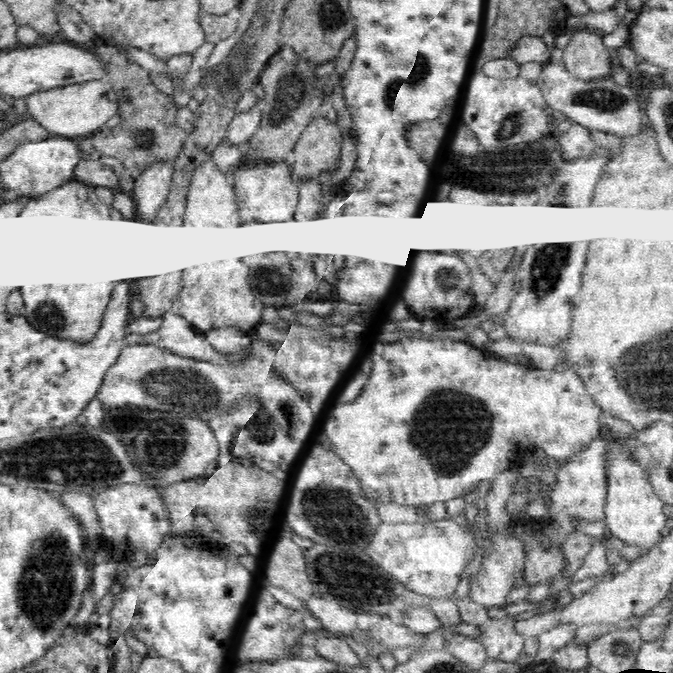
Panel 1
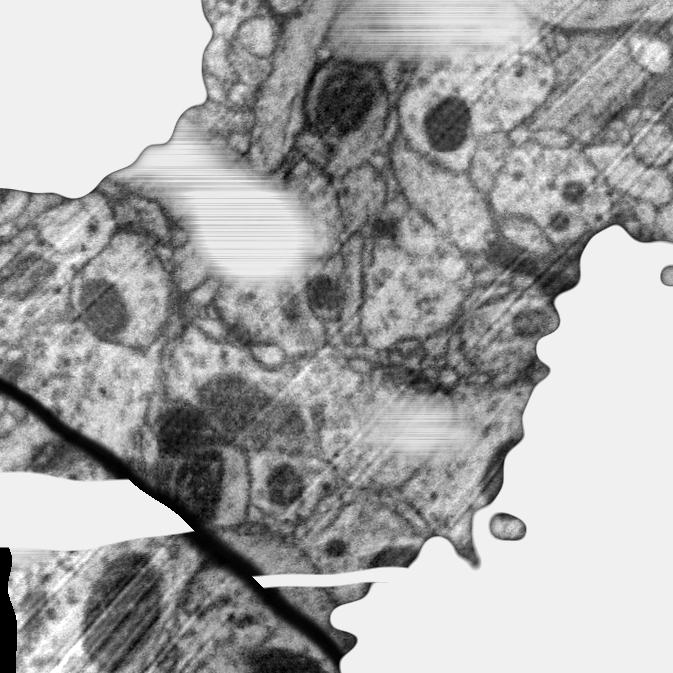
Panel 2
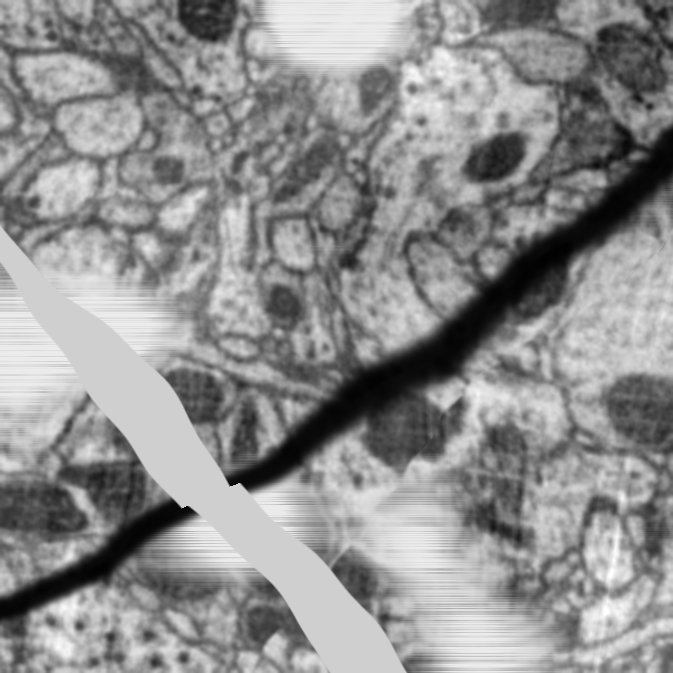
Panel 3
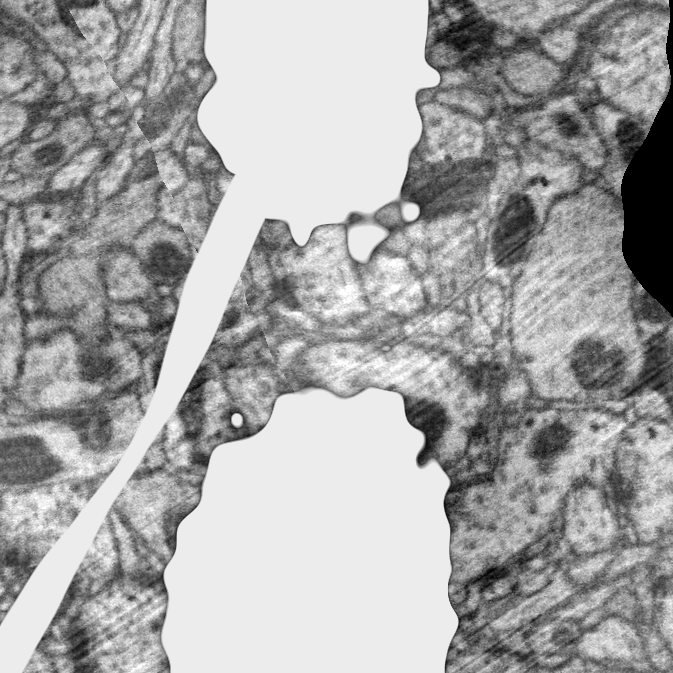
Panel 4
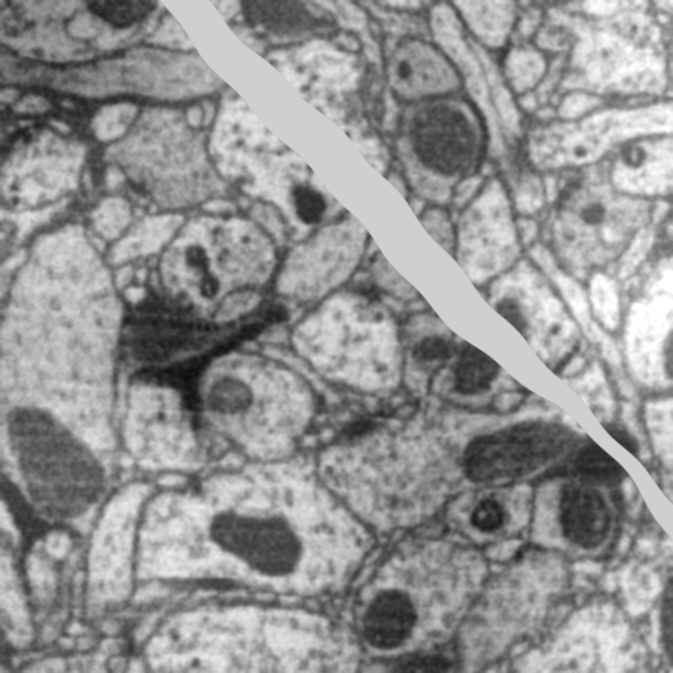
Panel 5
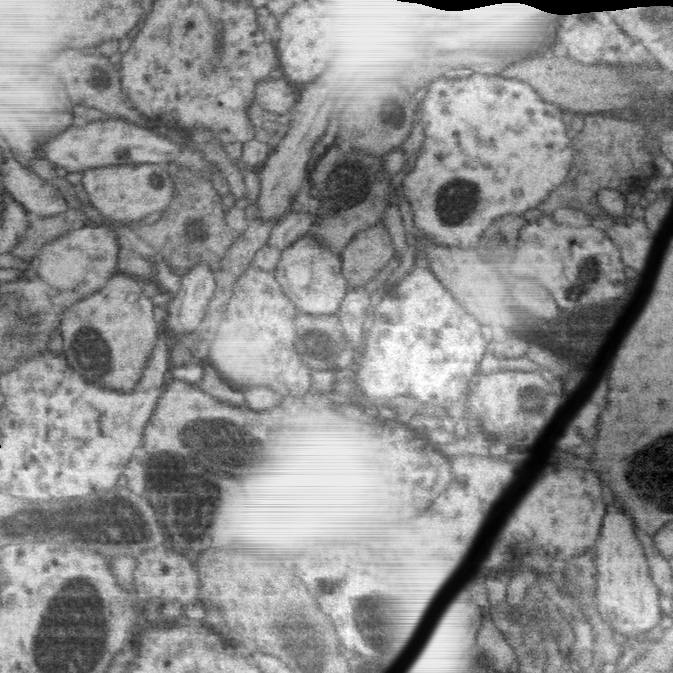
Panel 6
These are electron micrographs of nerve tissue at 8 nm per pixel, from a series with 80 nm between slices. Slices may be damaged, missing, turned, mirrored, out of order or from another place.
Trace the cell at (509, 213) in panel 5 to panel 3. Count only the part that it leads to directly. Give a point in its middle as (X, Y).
(293, 243)

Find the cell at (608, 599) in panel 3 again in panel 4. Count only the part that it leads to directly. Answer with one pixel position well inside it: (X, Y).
(585, 570)

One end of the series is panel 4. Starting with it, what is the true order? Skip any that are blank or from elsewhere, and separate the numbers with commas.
4, 3, 1, 6, 2, 5

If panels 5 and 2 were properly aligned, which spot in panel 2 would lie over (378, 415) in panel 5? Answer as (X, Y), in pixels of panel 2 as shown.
(392, 366)

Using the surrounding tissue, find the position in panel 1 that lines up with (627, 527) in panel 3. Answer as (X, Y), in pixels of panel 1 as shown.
(653, 494)

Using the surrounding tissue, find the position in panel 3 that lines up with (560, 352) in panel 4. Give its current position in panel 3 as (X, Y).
(601, 386)

